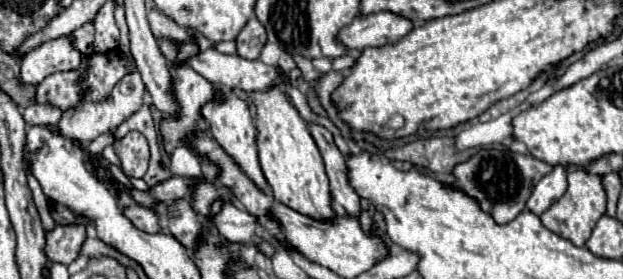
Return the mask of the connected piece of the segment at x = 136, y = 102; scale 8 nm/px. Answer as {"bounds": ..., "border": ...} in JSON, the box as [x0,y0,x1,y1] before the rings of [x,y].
{"bounds":[51,71,145,145],"border":[[[137,71],[127,73],[115,87],[113,93],[109,93],[109,97],[105,101],[81,101],[81,105],[67,109],[61,117],[61,121],[51,127],[51,129],[59,129],[61,135],[69,137],[71,141],[77,141],[79,145],[87,145],[89,141],[93,141],[97,135],[107,133],[117,129],[117,125],[121,125],[129,115],[133,115],[137,109],[141,109],[143,105],[143,93],[145,93],[145,85],[141,81],[141,75]]]}

